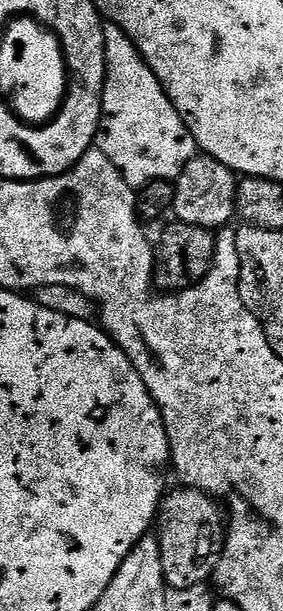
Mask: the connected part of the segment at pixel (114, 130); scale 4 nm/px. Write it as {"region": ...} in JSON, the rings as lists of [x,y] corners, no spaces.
{"region":[[[144,58],[107,59],[102,114],[98,149],[133,188],[177,179],[198,154],[196,141],[184,118]]]}

